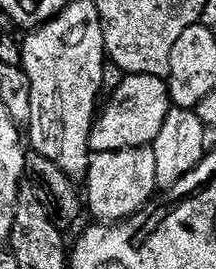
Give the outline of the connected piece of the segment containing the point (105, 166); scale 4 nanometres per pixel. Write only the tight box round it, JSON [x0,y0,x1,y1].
[86,146,157,224]

